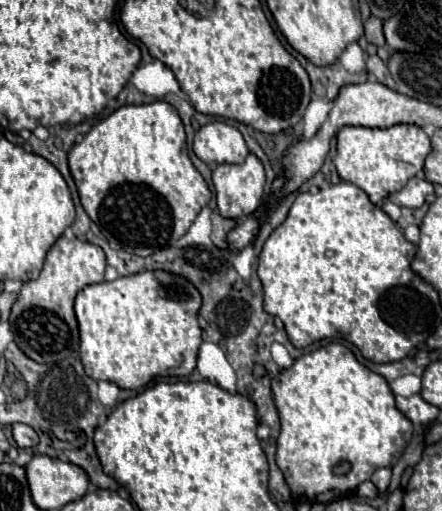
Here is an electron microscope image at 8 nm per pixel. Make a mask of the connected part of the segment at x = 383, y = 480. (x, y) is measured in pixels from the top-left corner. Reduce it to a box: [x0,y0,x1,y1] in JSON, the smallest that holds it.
[371,469,391,495]

